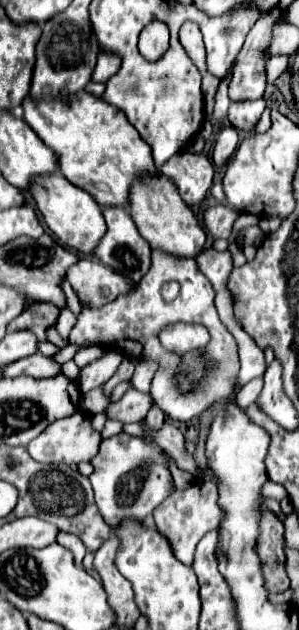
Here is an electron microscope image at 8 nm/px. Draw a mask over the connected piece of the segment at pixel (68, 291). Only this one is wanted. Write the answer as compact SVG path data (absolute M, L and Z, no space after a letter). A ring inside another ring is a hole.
M63 281L61 288L67 298L68 308L77 316L81 311L81 305L68 281Z

